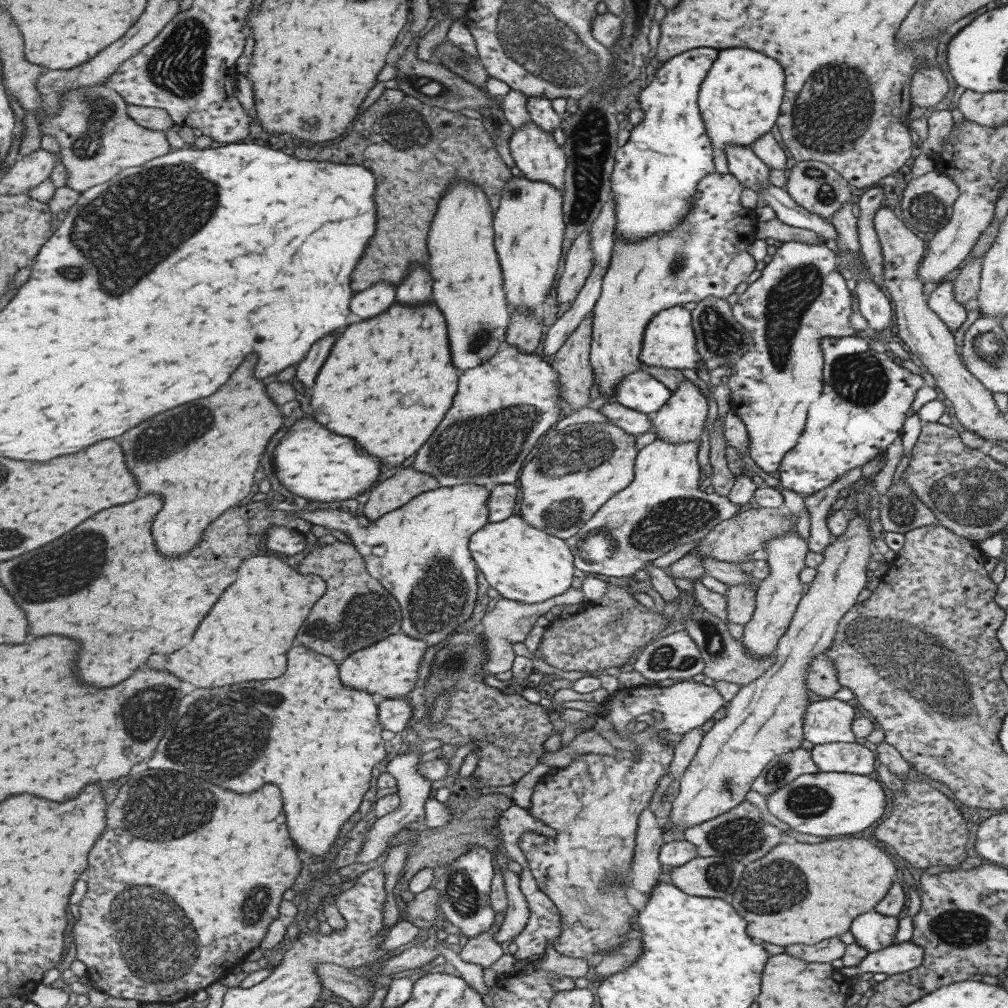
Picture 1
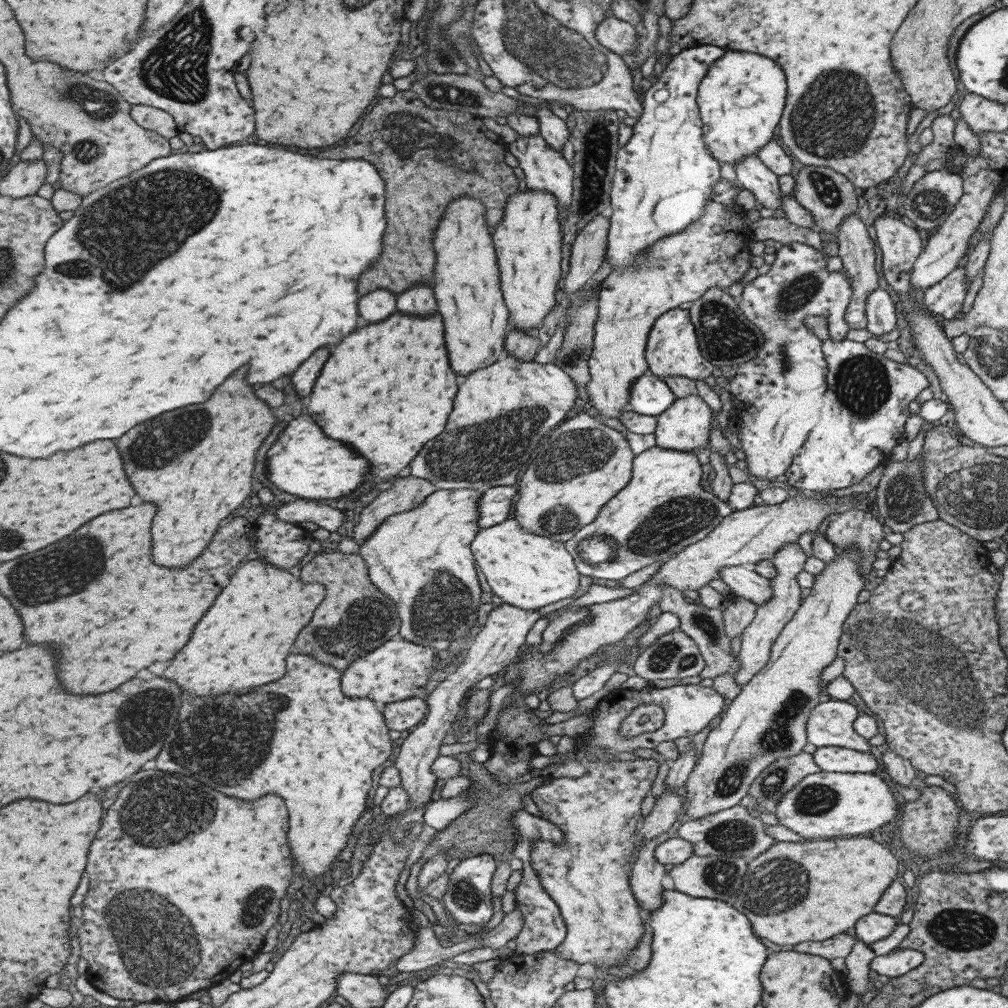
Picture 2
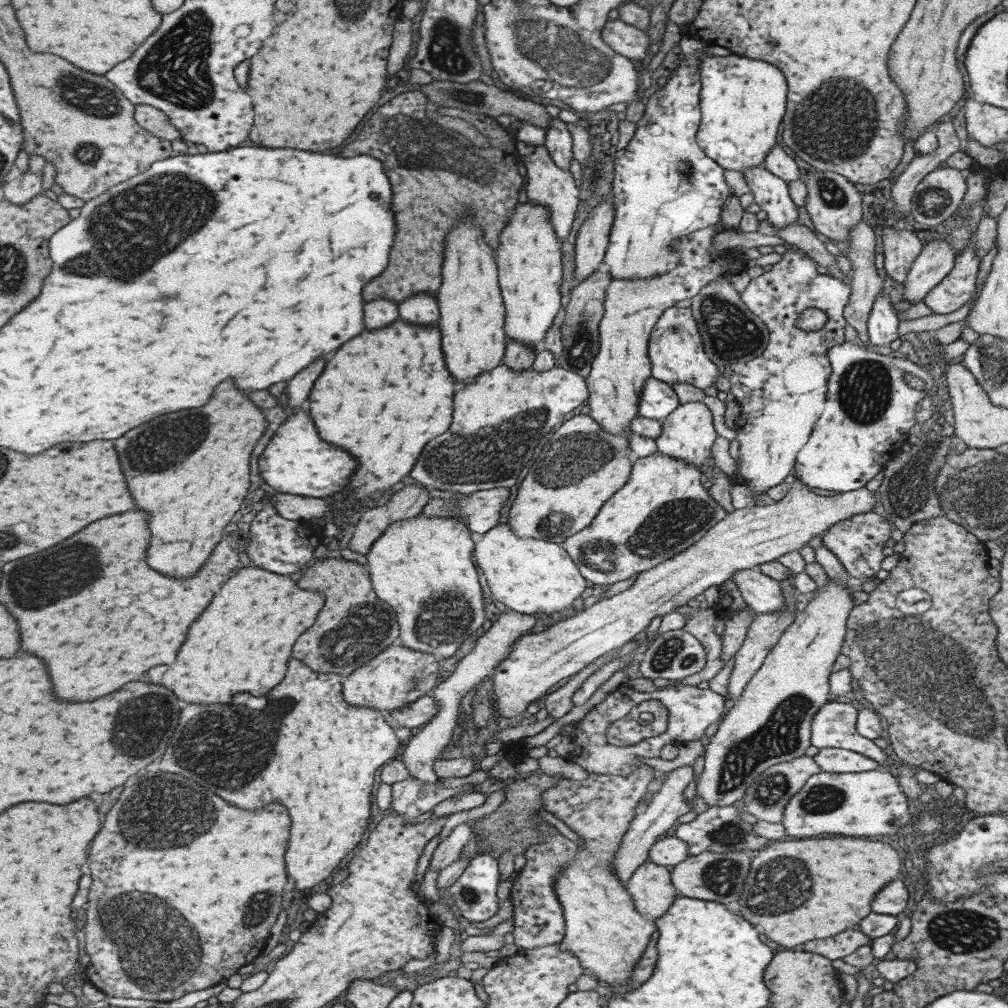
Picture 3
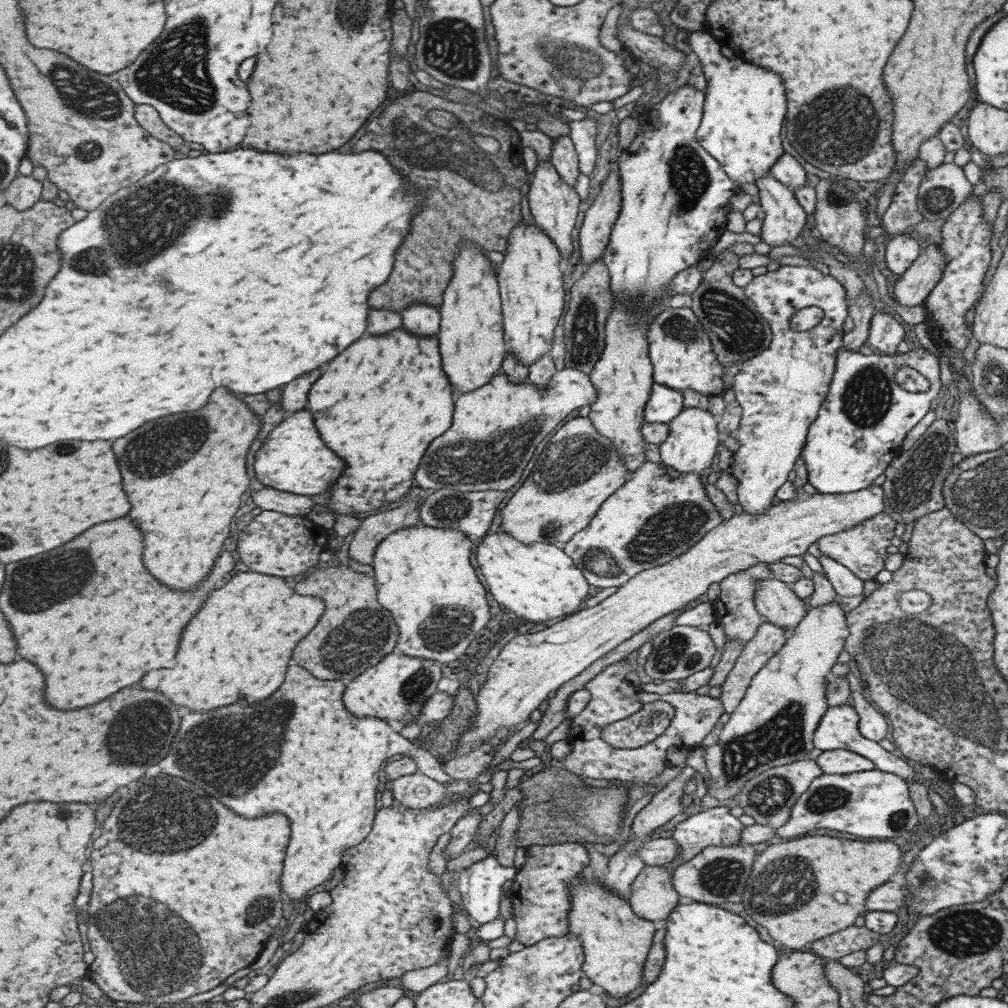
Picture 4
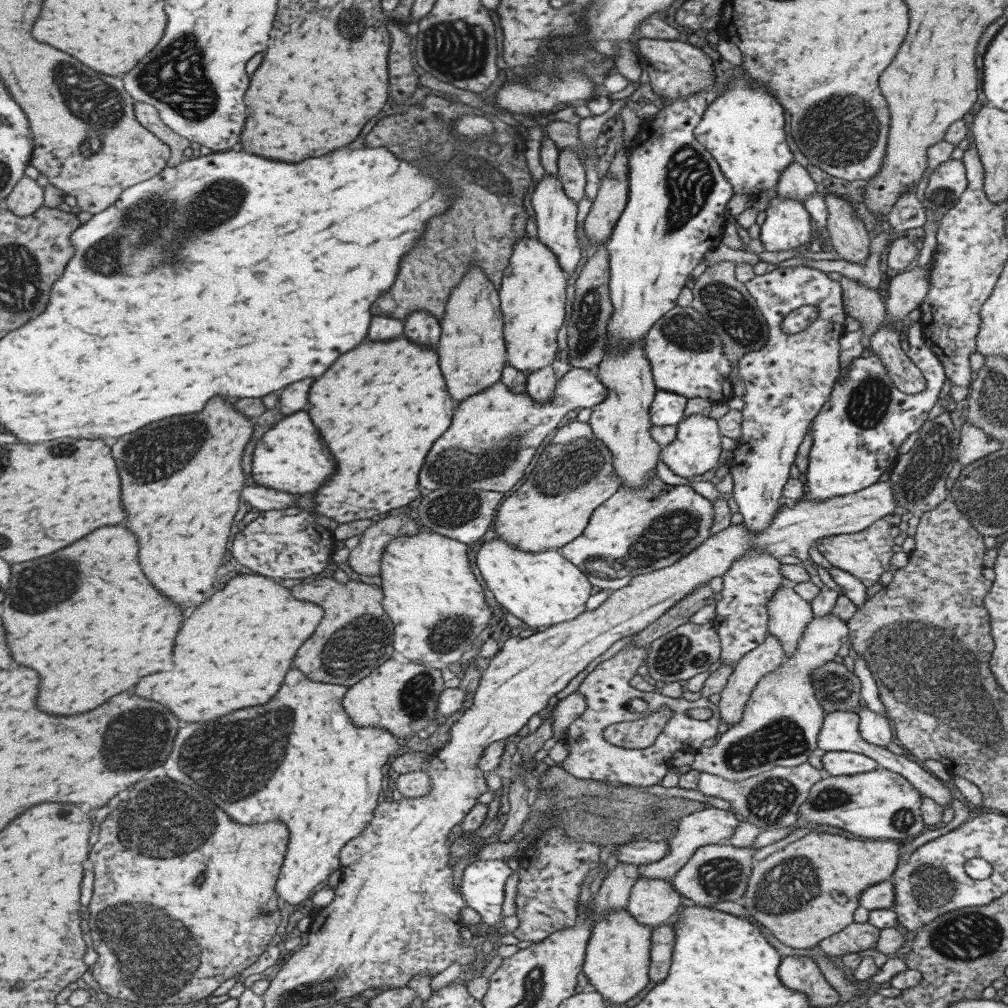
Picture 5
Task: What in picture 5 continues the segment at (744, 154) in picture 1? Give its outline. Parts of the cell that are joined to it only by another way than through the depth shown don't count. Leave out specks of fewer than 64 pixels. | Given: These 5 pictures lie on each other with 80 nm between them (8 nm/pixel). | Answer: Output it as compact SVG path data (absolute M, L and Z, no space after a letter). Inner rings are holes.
M777 194L767 202L764 210L765 219L760 225L760 240L764 250L781 252L781 250L803 249L810 240L811 219L805 207L795 199L788 199Z

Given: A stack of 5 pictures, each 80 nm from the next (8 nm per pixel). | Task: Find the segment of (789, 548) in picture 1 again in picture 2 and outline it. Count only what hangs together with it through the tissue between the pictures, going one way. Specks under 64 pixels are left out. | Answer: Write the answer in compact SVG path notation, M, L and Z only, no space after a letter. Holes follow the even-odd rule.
M787 543L781 545L770 558L777 574L775 578L769 579L770 597L768 601L756 606L752 621L742 630L739 651L737 652L740 667L733 674L734 682L739 686L745 684L757 671L765 666L773 641L778 637L781 629L798 609L805 591L796 582L799 572L803 571L805 554L798 543Z

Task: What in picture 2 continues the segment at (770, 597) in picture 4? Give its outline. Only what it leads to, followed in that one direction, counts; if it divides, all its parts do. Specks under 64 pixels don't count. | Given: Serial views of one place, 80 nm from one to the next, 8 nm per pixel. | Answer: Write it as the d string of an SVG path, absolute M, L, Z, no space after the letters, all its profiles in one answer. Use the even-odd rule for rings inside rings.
M744 565L720 568L719 579L729 586L734 596L750 600L756 606L768 601L770 597L769 580L749 572Z

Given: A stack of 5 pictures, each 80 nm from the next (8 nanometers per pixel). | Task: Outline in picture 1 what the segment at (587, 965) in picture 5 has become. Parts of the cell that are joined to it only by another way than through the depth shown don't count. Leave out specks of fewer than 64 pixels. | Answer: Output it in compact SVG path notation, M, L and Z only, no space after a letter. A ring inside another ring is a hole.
M643 717L639 726L627 725L625 737L639 749L632 755L629 750L615 749L614 756L582 754L562 769L556 769L539 779L529 798L526 812L555 831L555 837L547 838L535 831L525 831L519 836L519 850L523 851L528 869L539 891L547 895L559 915L560 933L553 940L553 948L563 956L585 959L587 954L612 951L623 942L623 934L633 932L637 912L625 899L625 879L635 847L638 816L648 807L653 791L661 777L668 772L672 761L672 748L661 743L657 726L650 717Z

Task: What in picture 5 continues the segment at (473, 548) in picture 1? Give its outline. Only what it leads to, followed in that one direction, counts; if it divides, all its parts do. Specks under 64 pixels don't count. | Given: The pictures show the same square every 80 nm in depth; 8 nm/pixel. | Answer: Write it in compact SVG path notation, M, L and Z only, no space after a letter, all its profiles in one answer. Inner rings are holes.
M494 538L480 546L475 564L495 600L505 608L509 616L513 616L513 622L524 626L526 632L570 621L585 611L591 583L556 549L525 552L504 540Z

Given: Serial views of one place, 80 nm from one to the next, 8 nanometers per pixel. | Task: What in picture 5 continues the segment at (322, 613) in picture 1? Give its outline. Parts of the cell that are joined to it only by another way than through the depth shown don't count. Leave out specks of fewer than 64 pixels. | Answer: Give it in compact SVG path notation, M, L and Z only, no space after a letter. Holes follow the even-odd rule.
M314 576L309 583L292 586L290 593L300 601L311 601L323 609L317 628L311 633L311 638L307 638L307 642L299 646L299 658L295 658L295 668L301 670L309 680L331 682L331 684L349 688L354 682L367 676L374 668L391 657L393 625L383 610L379 586L349 578L345 583L339 583L333 577Z

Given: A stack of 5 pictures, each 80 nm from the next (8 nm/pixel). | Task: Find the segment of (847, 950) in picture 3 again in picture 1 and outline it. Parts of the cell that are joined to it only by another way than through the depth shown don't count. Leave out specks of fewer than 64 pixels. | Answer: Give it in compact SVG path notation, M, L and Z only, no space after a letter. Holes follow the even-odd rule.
M831 937L813 945L787 945L783 947L783 952L809 963L830 963L843 956L845 947L846 944L839 941L838 937Z

